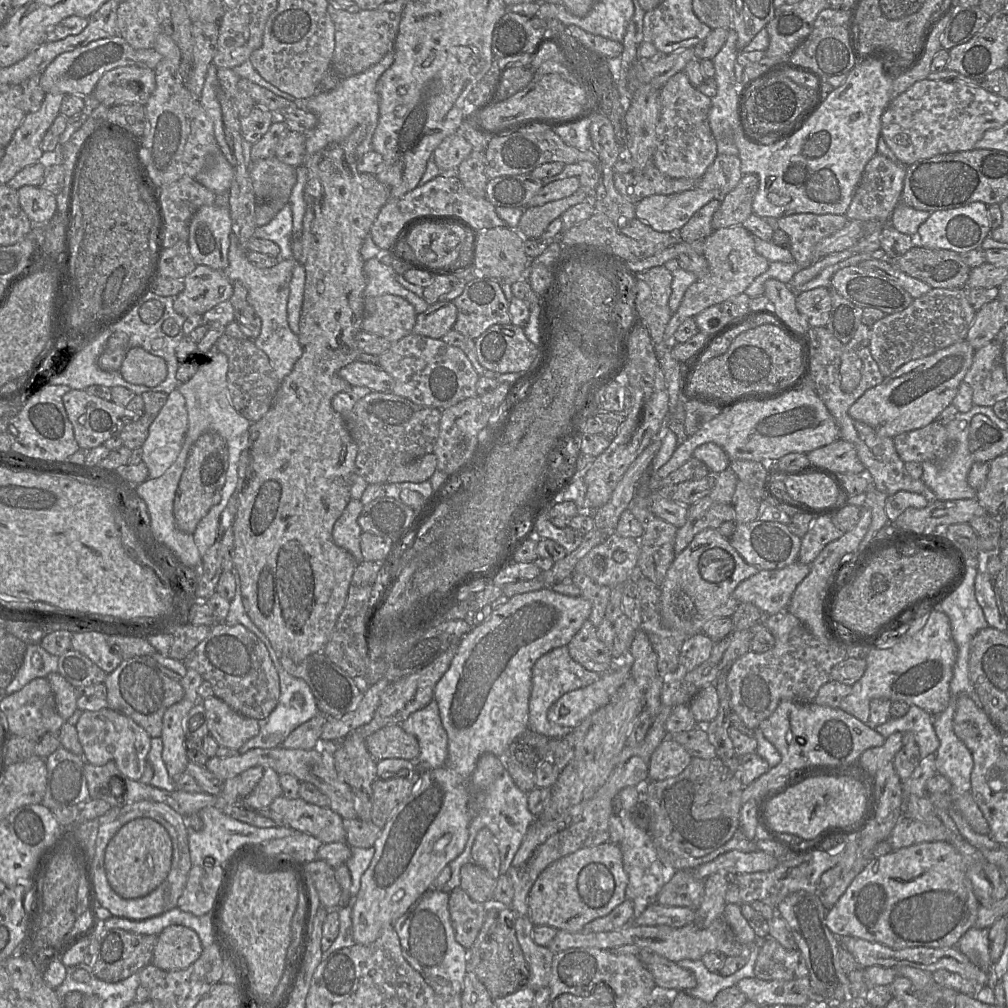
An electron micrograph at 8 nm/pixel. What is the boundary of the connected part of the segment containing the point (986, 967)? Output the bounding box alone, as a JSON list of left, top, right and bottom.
[955,927,991,973]

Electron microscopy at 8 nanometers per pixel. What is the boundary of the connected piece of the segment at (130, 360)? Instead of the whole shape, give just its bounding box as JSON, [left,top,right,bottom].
[119,346,167,387]

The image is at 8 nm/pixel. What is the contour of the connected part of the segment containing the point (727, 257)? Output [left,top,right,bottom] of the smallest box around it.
[665,225,770,340]

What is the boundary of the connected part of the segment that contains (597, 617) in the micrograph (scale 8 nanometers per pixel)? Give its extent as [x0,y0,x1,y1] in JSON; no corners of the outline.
[571,572,612,627]

